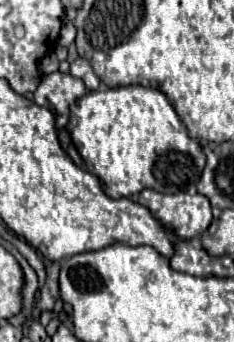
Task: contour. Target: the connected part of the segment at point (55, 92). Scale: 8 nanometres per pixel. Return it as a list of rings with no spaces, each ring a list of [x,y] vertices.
[[[52,72],[42,76],[42,82],[34,92],[34,102],[38,106],[50,108],[56,118],[56,128],[64,128],[68,122],[70,100],[76,96],[82,96],[84,92],[86,88],[80,78],[74,78],[72,74]]]

